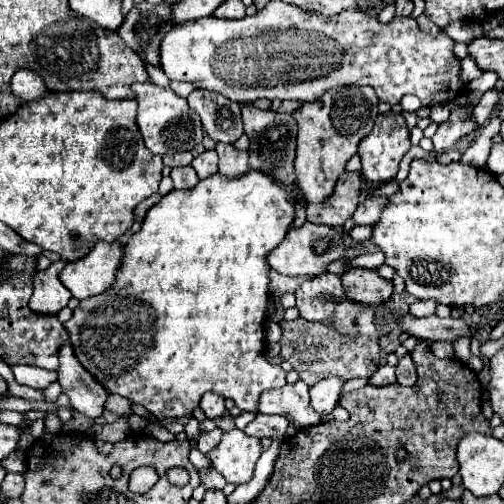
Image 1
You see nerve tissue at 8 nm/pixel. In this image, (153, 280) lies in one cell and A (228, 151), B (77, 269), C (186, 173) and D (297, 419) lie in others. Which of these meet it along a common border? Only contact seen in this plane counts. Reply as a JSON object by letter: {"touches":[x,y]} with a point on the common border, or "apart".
{"A":{"touches":[232,177]},"B":{"touches":[112,283]},"C":{"touches":[187,188]},"D":{"touches":[263,392]}}

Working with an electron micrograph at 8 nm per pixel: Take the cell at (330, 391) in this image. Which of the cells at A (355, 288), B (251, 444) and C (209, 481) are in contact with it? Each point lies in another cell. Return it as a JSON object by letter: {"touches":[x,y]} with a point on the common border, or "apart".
{"A":"apart","B":"apart","C":"apart"}

